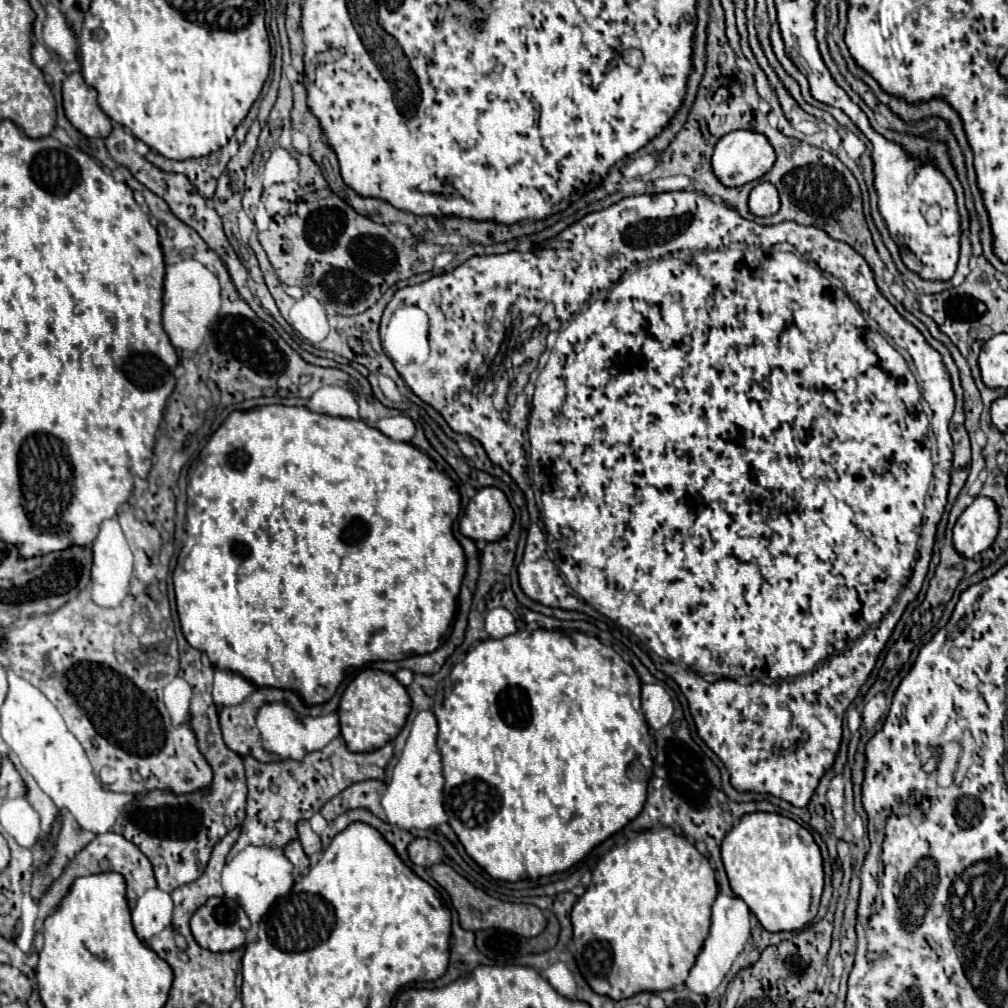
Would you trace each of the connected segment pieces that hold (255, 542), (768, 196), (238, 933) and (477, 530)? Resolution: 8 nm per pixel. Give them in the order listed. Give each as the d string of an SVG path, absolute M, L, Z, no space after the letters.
M271 404L271 406L247 410L247 412L231 412L227 416L227 420L221 424L221 428L211 436L211 440L207 442L207 446L201 450L197 462L193 464L193 468L189 472L189 486L187 486L187 540L185 540L181 552L179 552L177 566L173 570L173 584L175 584L177 610L179 610L179 620L181 620L183 636L187 638L187 642L193 648L203 650L209 656L211 664L215 668L219 668L219 670L235 672L235 674L243 676L245 680L249 680L257 688L291 690L291 692L299 694L299 698L307 706L323 704L323 702L331 700L331 696L335 694L337 686L345 678L345 672L351 672L355 668L361 668L363 664L369 664L369 662L377 662L377 660L393 660L393 662L399 662L399 660L405 660L405 658L411 658L411 656L429 654L429 652L435 652L437 648L441 648L441 644L445 640L445 634L449 634L451 624L453 624L457 594L459 594L461 580L463 580L463 574L465 574L465 554L463 554L461 544L453 536L453 522L455 522L457 512L459 512L459 492L457 492L457 486L453 484L453 480L449 476L445 476L443 472L437 470L435 462L427 454L419 452L415 446L411 446L407 442L395 442L395 440L391 440L389 436L381 434L377 428L365 424L363 420L333 418L333 416L311 412L305 406L281 406L281 404Z
M759 182L749 194L749 210L755 216L771 216L779 210L777 190L769 182Z
M209 898L191 918L197 944L211 952L229 952L245 944L249 920L243 908L229 898Z
M481 488L465 508L459 532L471 540L497 542L513 524L513 508L499 488Z

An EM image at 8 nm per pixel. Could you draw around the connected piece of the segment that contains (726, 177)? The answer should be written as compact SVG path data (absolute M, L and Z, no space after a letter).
M735 130L735 132L725 134L717 142L713 156L711 156L711 168L723 186L737 188L747 182L759 180L769 170L769 166L773 166L773 158L775 158L773 148L769 146L763 134L753 134L751 130Z

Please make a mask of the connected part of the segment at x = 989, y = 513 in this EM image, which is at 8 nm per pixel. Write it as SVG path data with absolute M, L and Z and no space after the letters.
M977 496L953 526L953 548L963 558L975 558L993 544L997 530L997 506L993 506L989 498Z

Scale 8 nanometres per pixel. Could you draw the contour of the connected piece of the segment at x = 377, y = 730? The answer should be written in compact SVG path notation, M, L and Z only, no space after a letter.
M363 670L343 692L339 704L341 736L347 742L347 748L353 752L373 752L387 742L391 742L401 728L405 726L407 714L411 710L411 700L393 674L381 670Z

